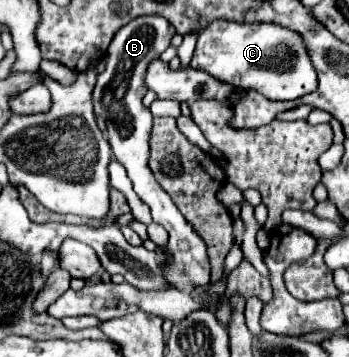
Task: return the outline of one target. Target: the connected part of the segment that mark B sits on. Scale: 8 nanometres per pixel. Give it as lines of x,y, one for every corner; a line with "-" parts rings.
138,16
128,22
118,34
114,36
112,44
106,50
106,68
98,74
96,88
94,88
94,110
104,116
106,130
110,136
114,158
126,168
128,178
134,184
134,192
140,196
142,202
150,206
152,220
164,226
170,234
168,250
172,256
166,262
166,278
176,288
190,290
192,286
206,286
210,284
210,266
204,242
194,234
192,226
184,220
180,210
174,206
172,198
162,190
156,178
150,172
148,158
150,158
150,132
152,132
152,114
144,108
142,98
148,92
146,88
146,68
152,60
156,60
168,46
172,36
176,34
174,26
162,16

